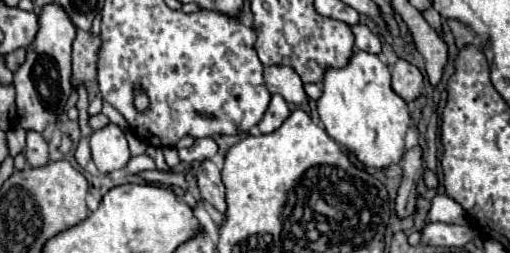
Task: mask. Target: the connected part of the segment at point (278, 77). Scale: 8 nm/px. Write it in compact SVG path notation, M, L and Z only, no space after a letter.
M269 65L269 67L265 67L265 85L267 85L269 93L283 95L287 103L303 105L307 101L307 95L303 91L303 81L287 65Z

